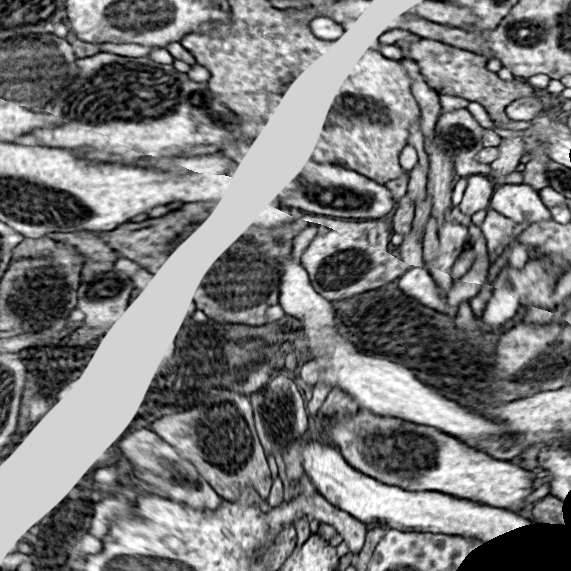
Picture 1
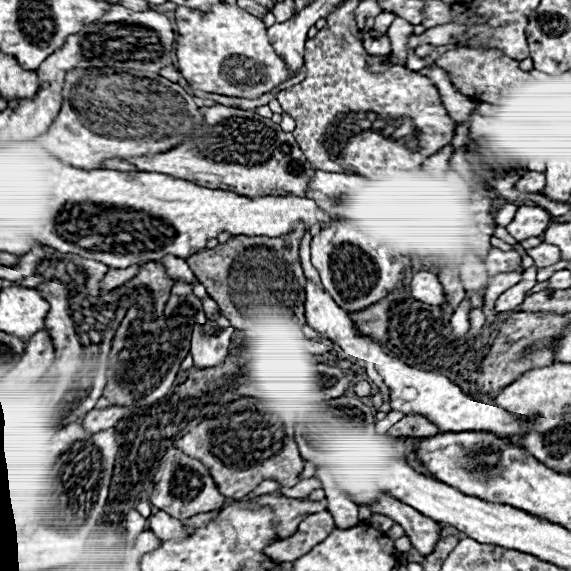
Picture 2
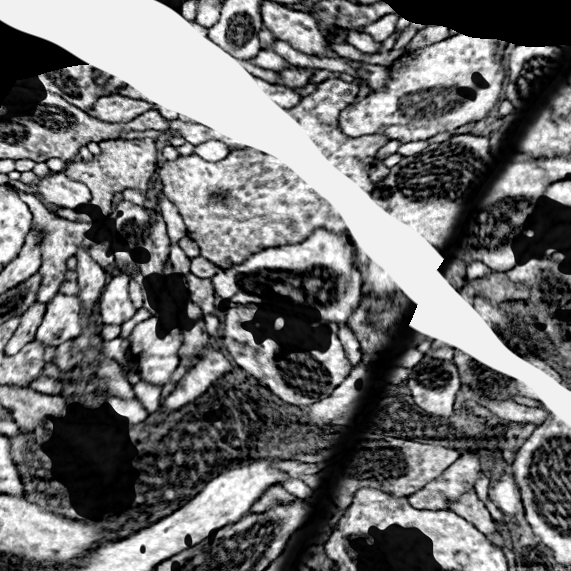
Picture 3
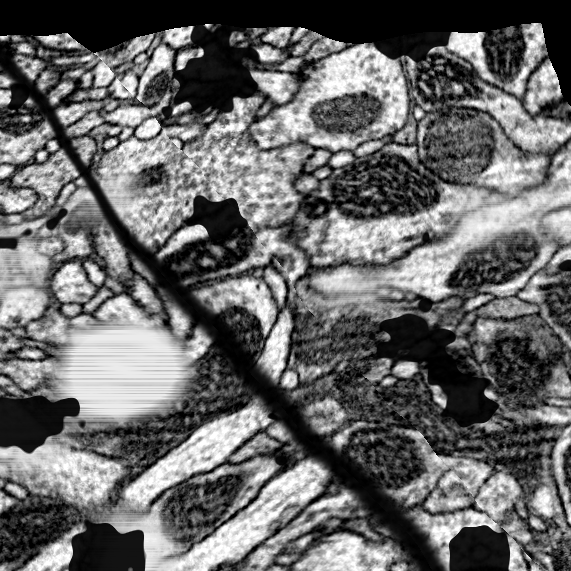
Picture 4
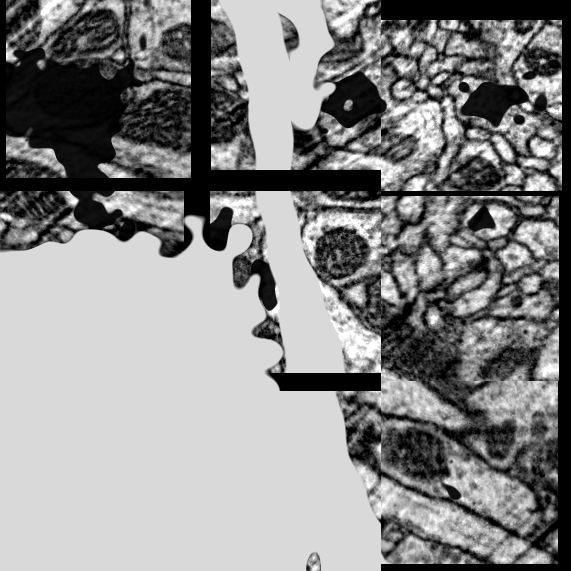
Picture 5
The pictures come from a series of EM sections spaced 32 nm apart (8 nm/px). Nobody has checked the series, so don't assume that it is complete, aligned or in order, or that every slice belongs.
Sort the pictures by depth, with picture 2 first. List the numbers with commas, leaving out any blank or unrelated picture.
2, 5, 1, 4, 3

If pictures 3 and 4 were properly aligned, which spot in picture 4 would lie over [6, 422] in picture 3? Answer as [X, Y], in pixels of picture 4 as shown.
[2, 385]

